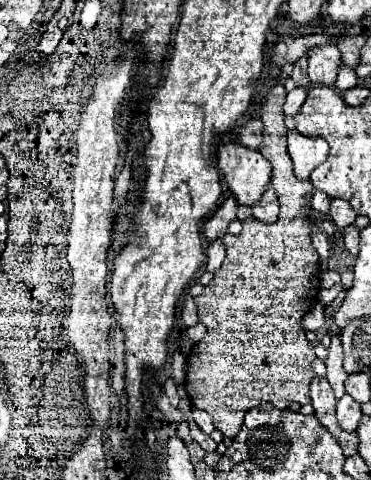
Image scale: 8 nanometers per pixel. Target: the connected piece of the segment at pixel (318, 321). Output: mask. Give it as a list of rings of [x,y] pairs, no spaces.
[[[317,303],[302,318],[302,326],[306,331],[318,331],[325,324],[324,306]]]

